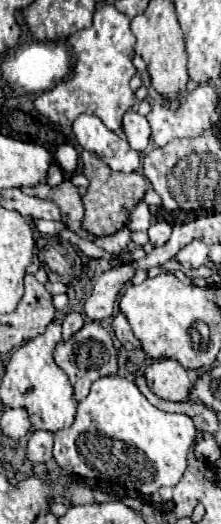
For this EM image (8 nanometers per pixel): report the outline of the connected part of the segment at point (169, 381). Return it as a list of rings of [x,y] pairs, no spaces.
[[[154,360],[146,366],[144,378],[156,396],[172,402],[188,400],[192,380],[188,378],[186,368],[178,360]]]

